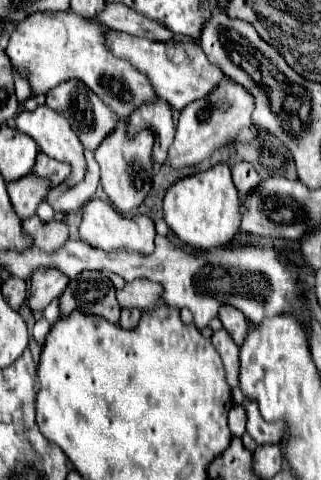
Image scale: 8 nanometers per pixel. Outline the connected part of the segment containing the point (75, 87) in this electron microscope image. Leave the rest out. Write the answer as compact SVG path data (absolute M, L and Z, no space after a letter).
M67 80L63 84L57 84L55 88L51 88L51 92L47 92L47 106L59 114L63 114L71 128L75 130L75 134L79 136L81 144L85 146L85 150L95 150L99 148L99 144L103 142L103 138L109 136L111 130L115 130L117 126L117 116L99 100L99 96L95 96L83 82L79 80Z

